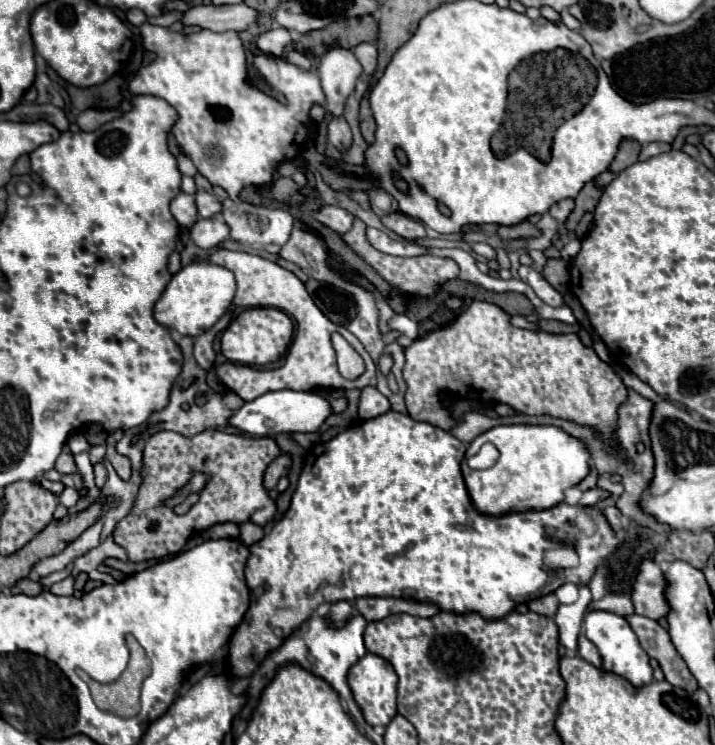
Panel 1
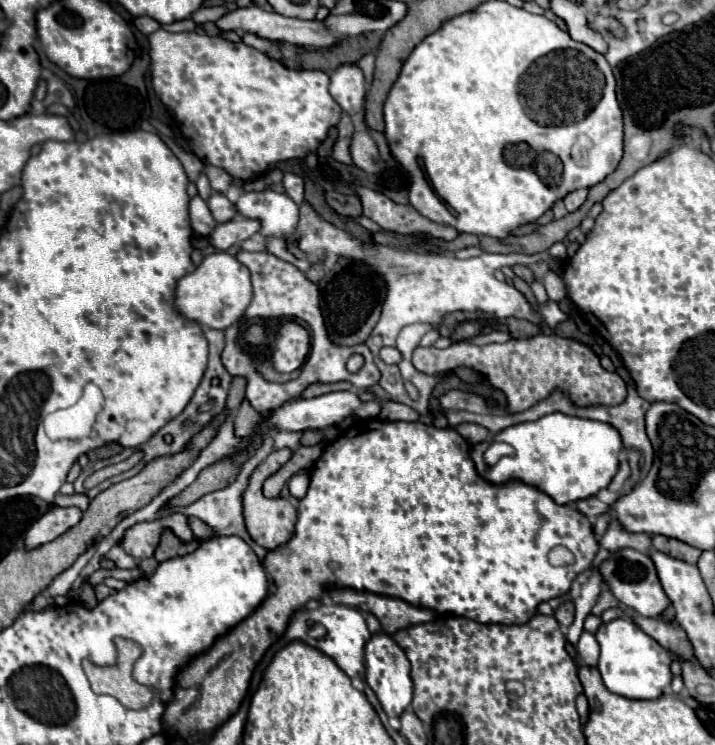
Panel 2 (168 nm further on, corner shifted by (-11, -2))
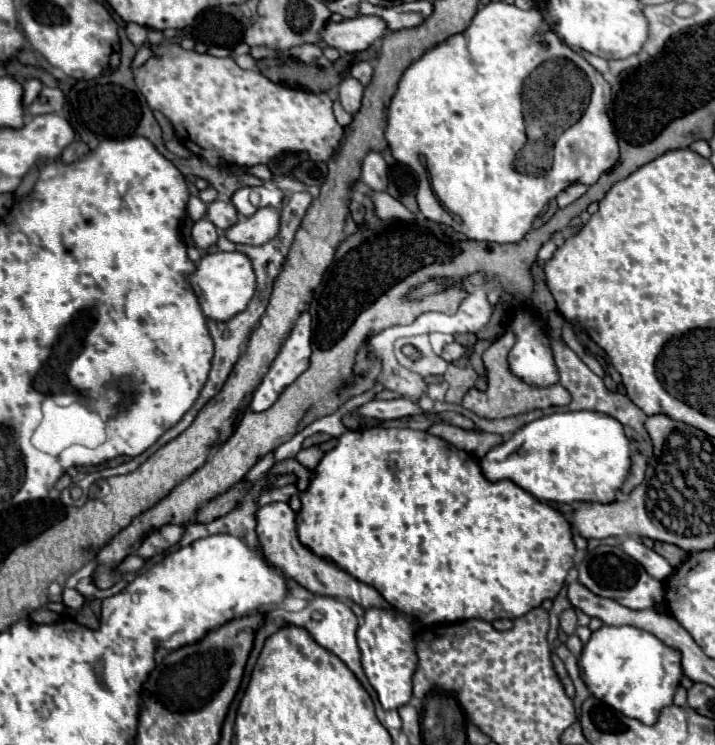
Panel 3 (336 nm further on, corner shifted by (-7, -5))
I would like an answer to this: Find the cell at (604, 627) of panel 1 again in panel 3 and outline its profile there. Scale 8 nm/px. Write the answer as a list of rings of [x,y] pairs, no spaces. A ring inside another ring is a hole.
[[[602,626],[592,632],[578,664],[584,668],[582,678],[592,696],[644,724],[654,724],[658,712],[672,704],[674,690],[682,678],[680,652],[664,648],[656,636],[632,626]]]

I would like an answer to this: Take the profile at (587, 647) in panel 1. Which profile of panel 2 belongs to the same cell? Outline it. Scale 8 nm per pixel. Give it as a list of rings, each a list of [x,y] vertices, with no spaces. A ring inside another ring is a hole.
[[[588,631],[582,633],[578,645],[576,645],[576,651],[582,659],[584,665],[588,667],[596,667],[598,665],[598,655],[600,655],[600,645],[596,645],[596,637]]]

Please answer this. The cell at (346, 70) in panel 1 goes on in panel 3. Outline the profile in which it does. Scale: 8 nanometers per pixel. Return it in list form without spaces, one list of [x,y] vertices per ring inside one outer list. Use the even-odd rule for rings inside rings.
[[[348,76],[344,78],[340,84],[338,84],[338,100],[342,104],[342,108],[350,114],[354,114],[358,108],[360,108],[360,100],[362,100],[362,92],[364,92],[364,86]]]

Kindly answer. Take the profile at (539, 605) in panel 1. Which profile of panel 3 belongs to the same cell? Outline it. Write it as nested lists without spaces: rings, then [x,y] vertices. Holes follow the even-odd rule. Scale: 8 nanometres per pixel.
[[[570,608],[570,610],[564,610],[560,614],[560,630],[568,636],[572,636],[576,632],[576,626],[578,626],[578,620],[576,620],[576,612]]]

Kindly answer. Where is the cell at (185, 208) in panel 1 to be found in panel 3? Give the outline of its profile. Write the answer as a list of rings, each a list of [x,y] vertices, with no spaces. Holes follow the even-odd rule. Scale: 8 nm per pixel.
[[[200,218],[192,226],[192,240],[194,240],[194,244],[198,248],[206,250],[212,244],[216,244],[216,240],[218,240],[218,228],[208,218]]]

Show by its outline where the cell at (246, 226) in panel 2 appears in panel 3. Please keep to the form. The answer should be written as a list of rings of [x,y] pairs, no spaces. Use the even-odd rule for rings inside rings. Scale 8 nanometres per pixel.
[[[260,208],[254,216],[224,230],[224,236],[234,244],[264,244],[276,236],[278,224],[280,214],[274,208]]]

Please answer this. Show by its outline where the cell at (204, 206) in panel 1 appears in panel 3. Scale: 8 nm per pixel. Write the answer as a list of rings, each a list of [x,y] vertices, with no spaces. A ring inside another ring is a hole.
[[[222,200],[210,202],[206,216],[208,216],[208,220],[212,220],[216,224],[218,230],[226,230],[232,224],[236,224],[236,220],[238,220],[236,208],[230,202],[222,202]]]

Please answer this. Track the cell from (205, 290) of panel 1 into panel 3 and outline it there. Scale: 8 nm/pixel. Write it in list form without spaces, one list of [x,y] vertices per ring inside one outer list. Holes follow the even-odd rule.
[[[214,252],[214,254],[204,254],[192,274],[186,276],[188,284],[192,286],[200,308],[208,320],[214,322],[226,322],[238,312],[246,310],[250,298],[254,296],[254,270],[250,260],[240,254],[240,252]]]

